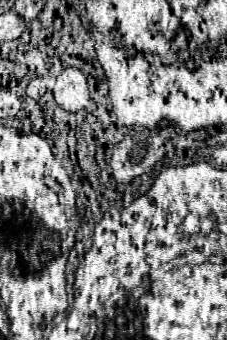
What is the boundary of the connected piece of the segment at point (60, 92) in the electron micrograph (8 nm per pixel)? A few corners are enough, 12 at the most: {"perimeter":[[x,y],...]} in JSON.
{"perimeter":[[64,68],[52,96],[68,112],[86,108],[90,92],[78,68]]}

